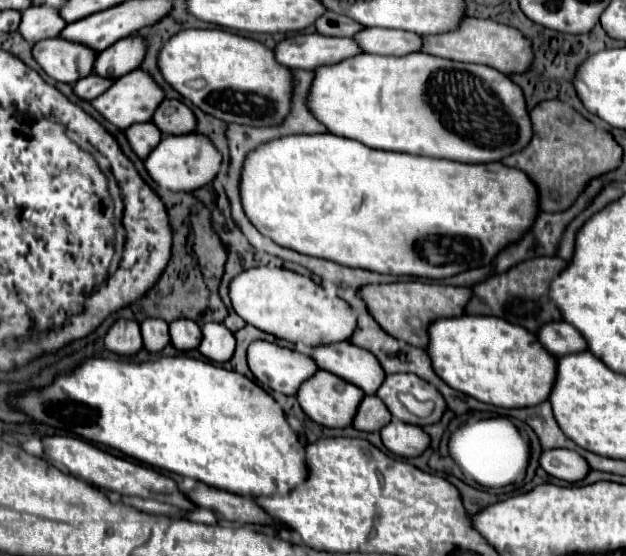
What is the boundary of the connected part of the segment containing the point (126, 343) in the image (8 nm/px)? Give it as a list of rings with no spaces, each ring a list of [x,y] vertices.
[[[118,320],[104,338],[106,350],[118,354],[118,356],[134,356],[142,348],[142,336],[140,326],[136,322]]]

